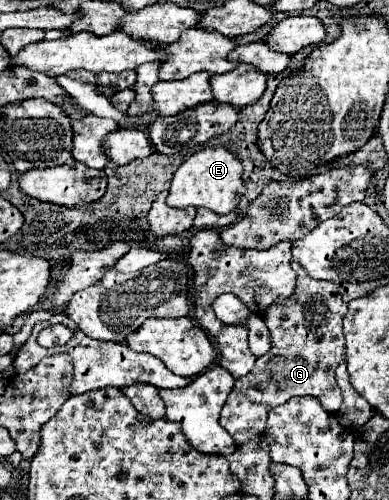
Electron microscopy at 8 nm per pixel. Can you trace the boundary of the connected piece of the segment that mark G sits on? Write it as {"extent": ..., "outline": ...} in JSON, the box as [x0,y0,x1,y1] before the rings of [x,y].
{"extent":[219,260,347,444],"outline":[[[291,260],[291,266],[297,272],[297,290],[285,302],[279,302],[277,306],[273,306],[273,310],[265,310],[265,314],[263,314],[263,320],[271,332],[273,348],[267,354],[263,354],[261,358],[257,358],[253,370],[247,376],[243,376],[235,382],[235,386],[227,398],[227,404],[221,410],[219,424],[233,436],[233,440],[237,444],[243,444],[255,436],[261,436],[265,430],[269,410],[273,406],[283,404],[285,400],[289,400],[293,396],[315,394],[315,398],[321,402],[321,406],[325,406],[325,410],[331,410],[331,412],[339,410],[339,406],[341,406],[341,390],[335,382],[335,368],[345,360],[345,338],[343,338],[341,322],[343,322],[343,316],[347,314],[347,304],[341,300],[337,286],[333,286],[331,282],[311,278],[301,268],[301,264],[297,264],[297,260]]]}

